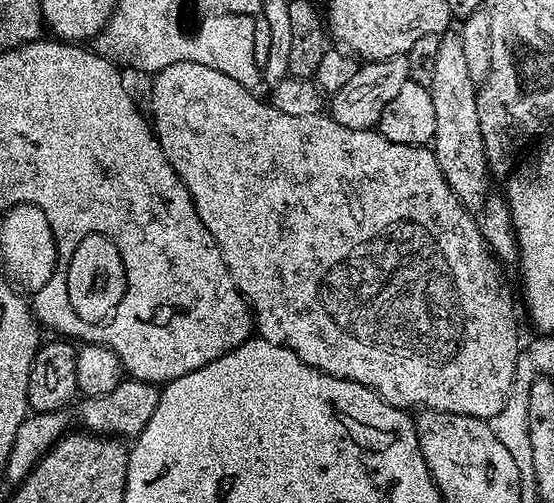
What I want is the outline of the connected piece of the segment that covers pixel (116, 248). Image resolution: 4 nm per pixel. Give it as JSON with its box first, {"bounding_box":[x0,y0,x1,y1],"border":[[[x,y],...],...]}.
{"bounding_box":[66,229,130,325],"border":[[[86,229],[78,241],[76,251],[68,259],[66,280],[66,309],[82,321],[82,325],[110,325],[122,309],[122,301],[130,297],[130,269],[126,269],[126,257],[122,257],[122,245],[106,233],[106,229]]]}

